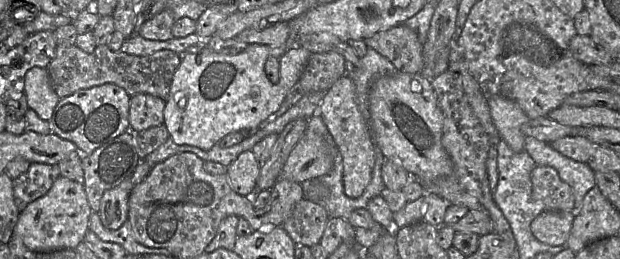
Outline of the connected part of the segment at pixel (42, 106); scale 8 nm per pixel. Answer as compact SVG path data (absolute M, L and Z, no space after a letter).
M32 67L27 71L24 93L28 107L34 110L41 119L50 121L60 97L53 89L46 68Z

